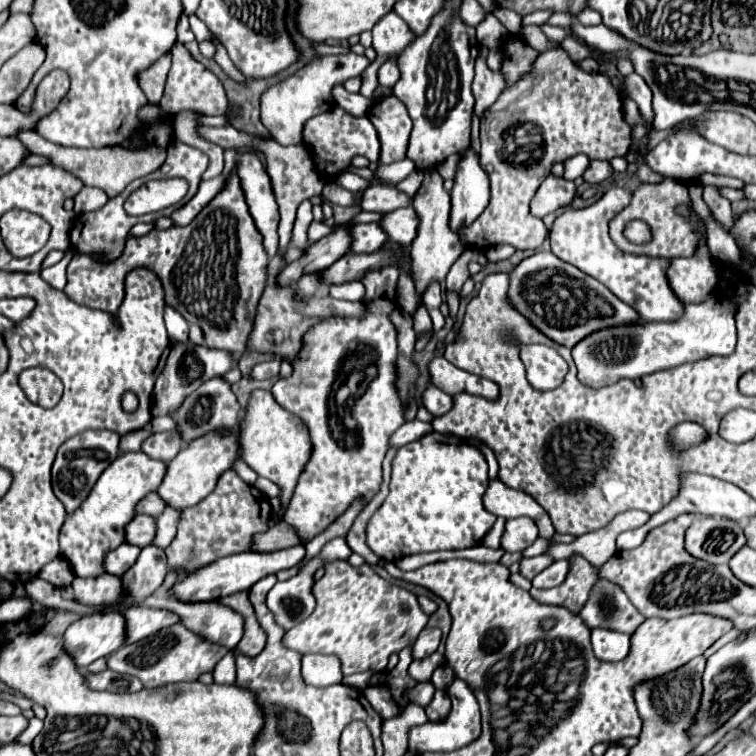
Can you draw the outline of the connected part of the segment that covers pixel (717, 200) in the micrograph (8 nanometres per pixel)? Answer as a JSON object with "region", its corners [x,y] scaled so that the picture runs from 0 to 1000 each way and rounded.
{"region":[[[931,247],[931,266],[939,276],[939,287],[950,292],[960,306],[968,306],[971,300],[971,287],[966,276],[966,266],[958,263],[947,247]]]}

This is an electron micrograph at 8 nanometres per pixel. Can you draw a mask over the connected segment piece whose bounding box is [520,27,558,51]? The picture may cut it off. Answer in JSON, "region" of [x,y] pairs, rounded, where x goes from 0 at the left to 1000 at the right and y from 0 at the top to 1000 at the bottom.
{"region":[[[693,36],[688,41],[688,49],[709,67],[720,67],[720,65],[730,65],[730,62],[738,62],[738,57],[728,57],[722,52],[722,46],[717,44],[714,36]]]}

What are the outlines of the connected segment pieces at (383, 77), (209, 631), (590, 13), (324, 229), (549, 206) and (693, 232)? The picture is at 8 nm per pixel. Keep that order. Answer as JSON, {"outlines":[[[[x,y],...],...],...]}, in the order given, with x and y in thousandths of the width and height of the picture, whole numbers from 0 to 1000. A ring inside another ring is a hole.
{"outlines":[[[[511,81],[503,91],[500,91],[500,110],[508,115],[521,115],[521,110],[529,104],[529,94],[524,81]]],[[[201,787],[198,798],[193,795],[193,800],[201,800],[201,803],[217,803],[217,806],[225,806],[228,811],[233,811],[238,816],[238,824],[243,829],[249,829],[251,835],[257,835],[259,840],[280,848],[280,851],[291,851],[302,858],[310,858],[320,843],[320,835],[323,835],[323,819],[317,811],[312,811],[310,806],[304,806],[302,800],[296,798],[288,798],[288,795],[272,795],[272,798],[241,798],[241,795],[230,795],[230,792],[220,792],[220,790],[209,790],[209,787]]],[[[775,9],[770,17],[765,17],[765,28],[767,28],[770,33],[794,33],[794,30],[796,30],[796,20],[794,20],[791,15]]],[[[414,292],[407,303],[409,321],[417,321],[438,308],[438,302],[429,295]]],[[[728,231],[717,247],[712,250],[712,258],[706,261],[706,269],[701,269],[701,276],[709,287],[720,287],[725,282],[733,282],[735,276],[754,271],[762,261],[762,245],[759,239],[741,237]]],[[[876,237],[873,242],[844,242],[836,253],[836,269],[817,282],[807,292],[807,313],[810,319],[825,332],[825,335],[841,335],[841,337],[857,337],[857,340],[913,340],[921,335],[921,329],[934,321],[934,292],[921,282],[915,274],[913,255],[905,242],[897,242],[892,237]],[[894,274],[910,274],[910,284],[897,284]],[[836,290],[852,290],[862,300],[865,316],[854,324],[831,321],[831,316],[823,311],[825,298]]]]}

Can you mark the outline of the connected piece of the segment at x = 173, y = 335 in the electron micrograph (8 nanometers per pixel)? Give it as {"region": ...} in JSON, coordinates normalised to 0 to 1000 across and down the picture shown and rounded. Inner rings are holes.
{"region":[[[220,403],[217,425],[220,425],[220,435],[222,435],[225,448],[235,448],[235,451],[246,451],[249,448],[249,427],[235,411],[230,411],[230,406]]]}

